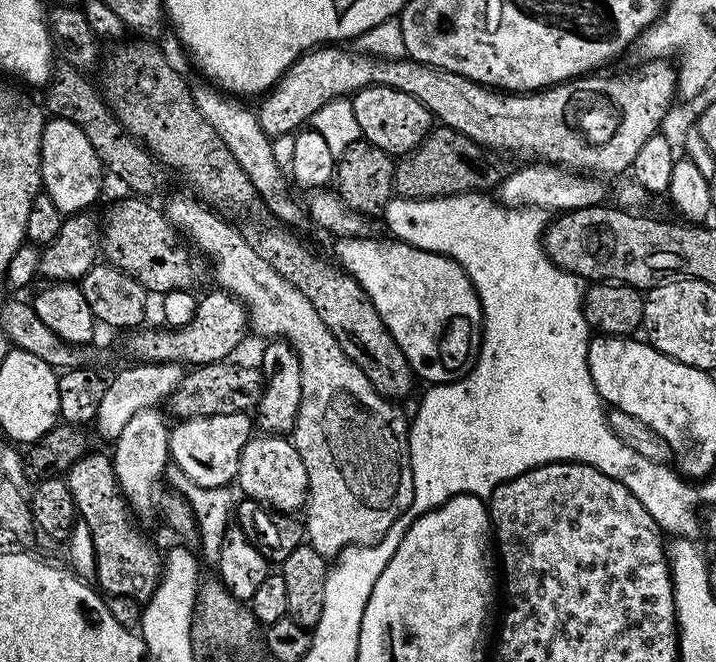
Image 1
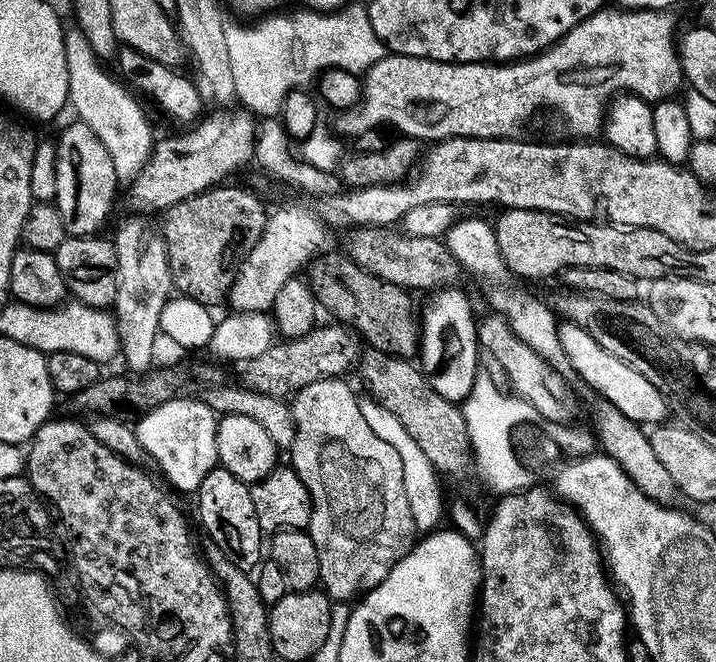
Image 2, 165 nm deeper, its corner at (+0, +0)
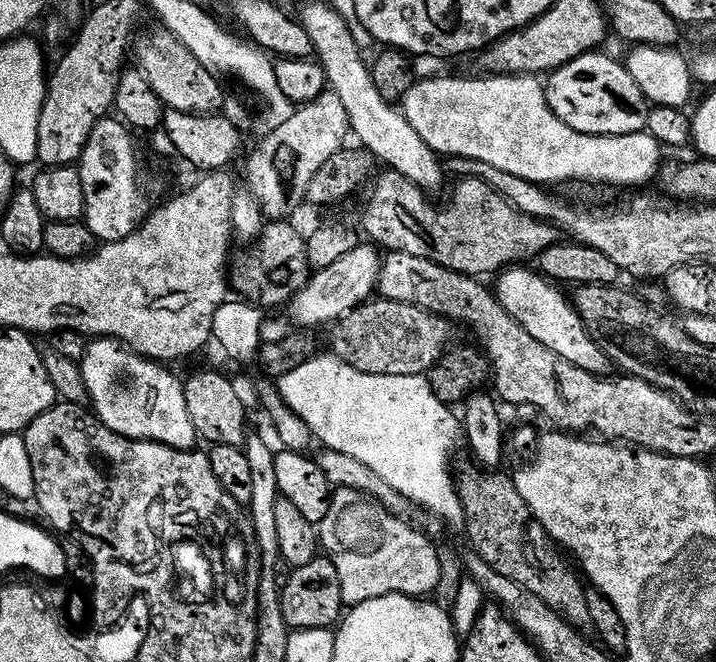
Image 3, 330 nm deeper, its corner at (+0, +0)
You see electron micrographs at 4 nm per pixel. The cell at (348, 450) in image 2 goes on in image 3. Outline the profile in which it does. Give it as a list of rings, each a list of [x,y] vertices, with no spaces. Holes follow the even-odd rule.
[[[353,488],[335,489],[328,503],[326,518],[318,525],[318,544],[323,555],[334,562],[338,570],[338,586],[342,586],[342,602],[345,606],[361,604],[370,598],[402,592],[406,596],[424,598],[433,591],[440,576],[441,553],[416,528],[408,525],[402,516],[395,516],[386,511],[373,496]]]

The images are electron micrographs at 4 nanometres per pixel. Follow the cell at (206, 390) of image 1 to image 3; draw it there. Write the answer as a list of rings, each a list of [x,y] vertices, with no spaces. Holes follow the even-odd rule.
[[[378,296],[345,313],[331,329],[331,353],[366,373],[408,376],[423,375],[445,355],[453,325],[416,304],[394,302]]]

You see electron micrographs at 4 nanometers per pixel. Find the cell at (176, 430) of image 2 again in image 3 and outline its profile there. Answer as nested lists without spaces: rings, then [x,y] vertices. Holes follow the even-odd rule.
[[[96,338],[89,343],[88,351],[78,361],[82,382],[86,382],[88,404],[100,423],[105,424],[123,436],[132,440],[157,440],[171,448],[191,449],[198,437],[194,430],[194,422],[190,422],[190,414],[186,414],[186,398],[181,377],[167,372],[163,363],[139,356],[131,348],[111,338]]]

